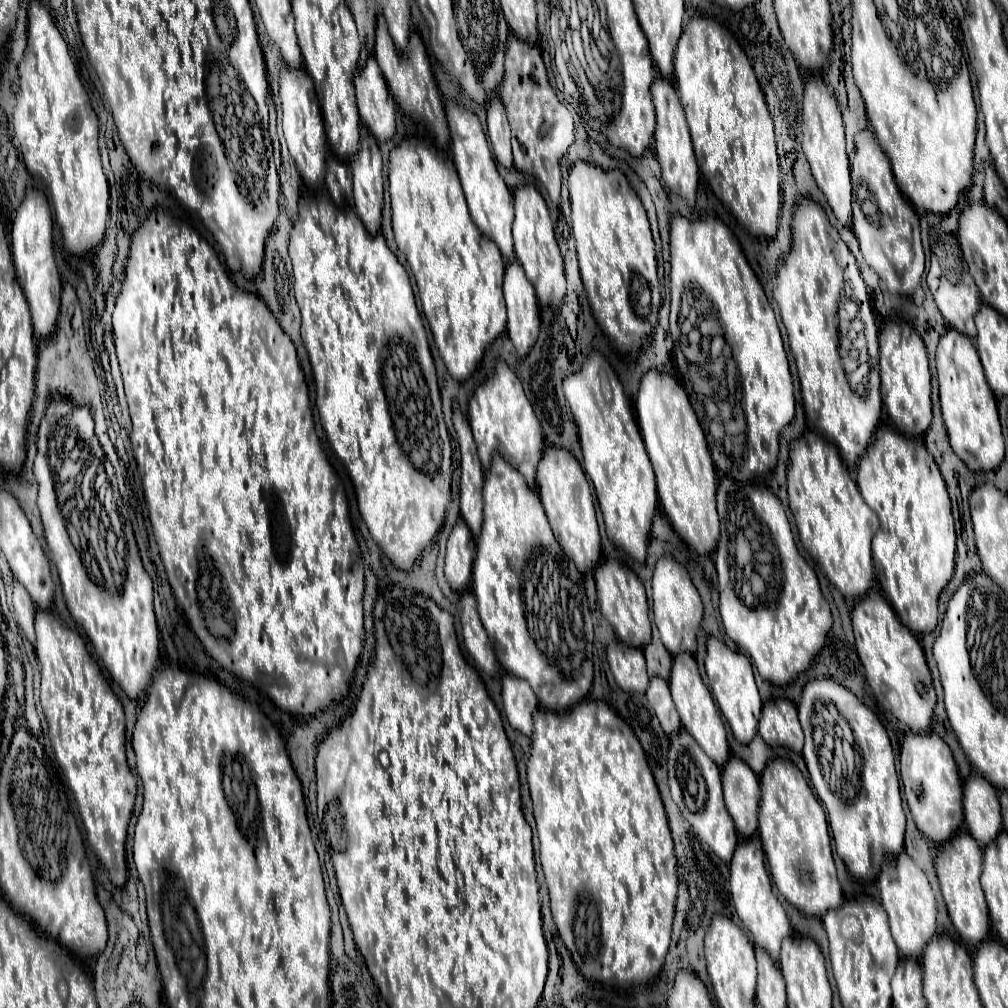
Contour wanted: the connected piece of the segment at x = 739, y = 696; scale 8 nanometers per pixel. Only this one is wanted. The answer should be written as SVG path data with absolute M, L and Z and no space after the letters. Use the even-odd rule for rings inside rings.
M708 638L706 648L708 648L706 650L706 676L708 676L708 684L714 692L714 698L718 702L718 708L724 714L724 718L728 720L734 738L742 744L750 744L750 740L756 736L758 718L760 718L760 710L762 710L762 700L760 700L760 694L758 694L758 688L754 682L754 674L752 674L752 664L744 654L730 650L718 638Z

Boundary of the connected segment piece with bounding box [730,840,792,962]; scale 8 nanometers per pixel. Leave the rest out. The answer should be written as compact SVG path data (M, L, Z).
M754 840L750 842L740 842L734 858L730 862L730 894L738 912L738 918L746 926L746 930L752 934L752 940L756 946L762 946L774 962L778 962L778 952L780 952L780 942L792 934L792 926L786 918L786 912L780 904L780 900L772 892L772 882L768 878L768 872L764 868L764 854L762 846Z

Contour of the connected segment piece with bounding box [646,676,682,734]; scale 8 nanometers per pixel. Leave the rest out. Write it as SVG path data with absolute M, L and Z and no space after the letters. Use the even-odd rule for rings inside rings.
M654 676L650 680L650 686L646 690L646 698L648 702L652 704L654 712L656 712L656 718L662 726L662 730L666 734L678 734L680 732L680 718L676 714L676 708L674 708L674 702L670 698L670 690L668 690L668 682Z

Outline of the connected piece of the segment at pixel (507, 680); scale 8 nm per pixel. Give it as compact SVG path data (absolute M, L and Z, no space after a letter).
M504 676L502 680L502 700L504 700L504 714L508 724L522 732L524 736L532 734L532 712L538 706L536 694L528 686L528 682L516 676Z

